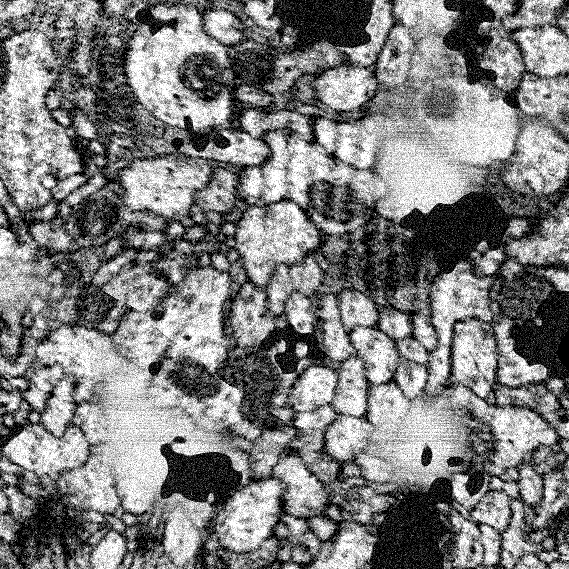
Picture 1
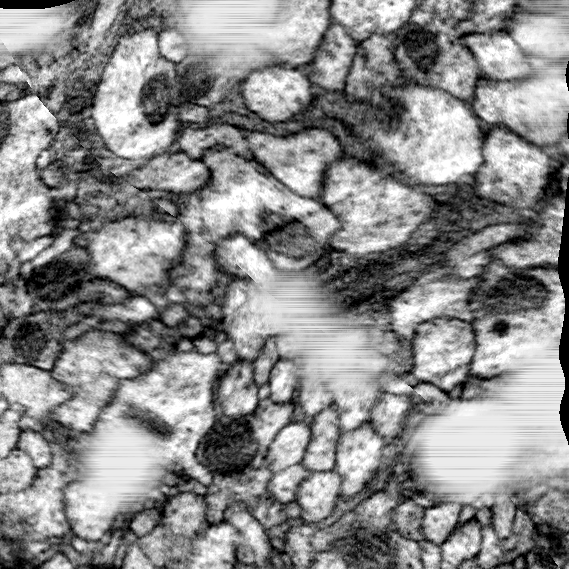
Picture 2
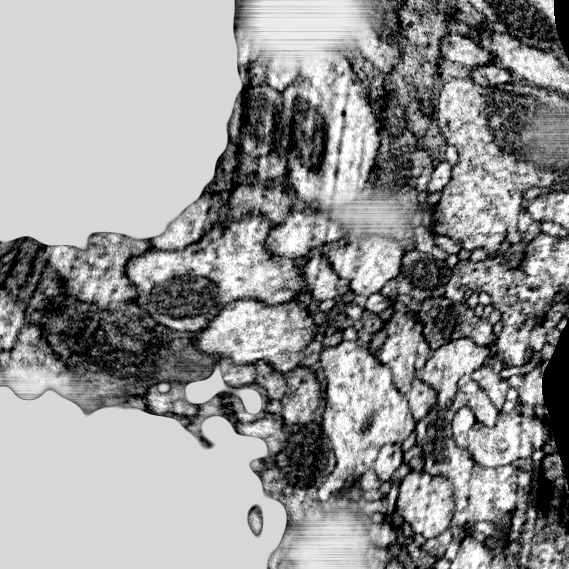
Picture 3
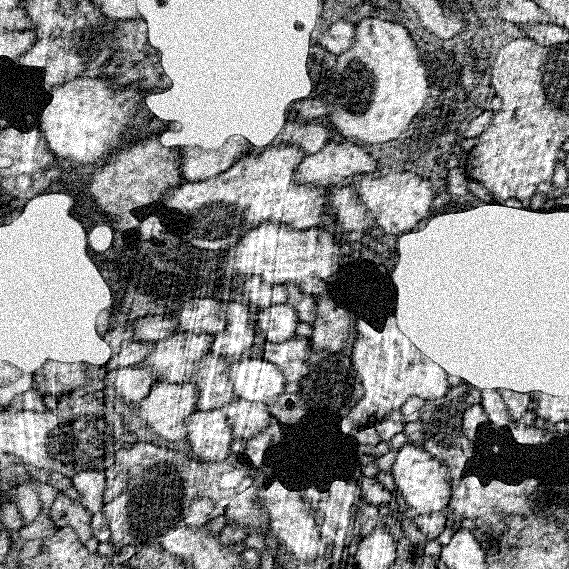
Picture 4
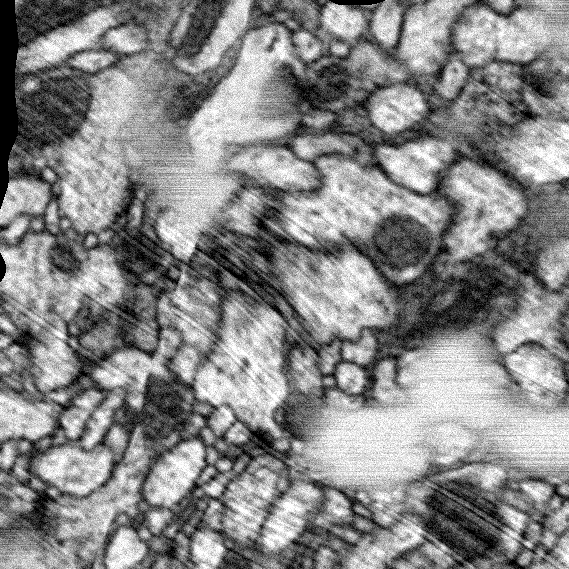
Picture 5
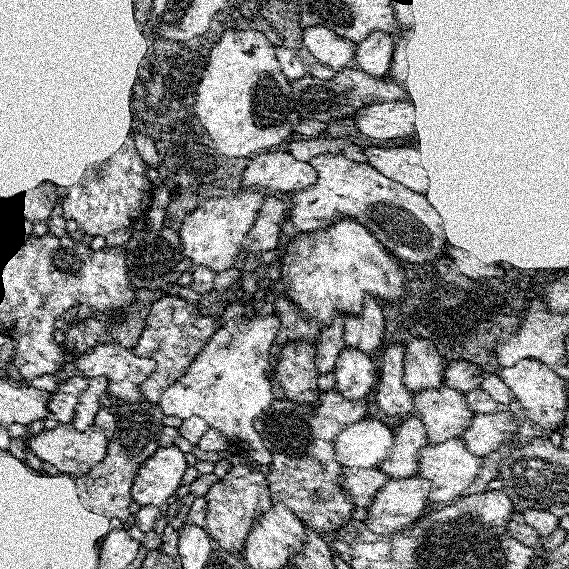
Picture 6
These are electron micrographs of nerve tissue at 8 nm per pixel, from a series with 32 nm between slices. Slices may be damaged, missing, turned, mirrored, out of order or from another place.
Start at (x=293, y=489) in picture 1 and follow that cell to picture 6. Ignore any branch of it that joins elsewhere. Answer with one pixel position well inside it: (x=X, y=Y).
(x=319, y=566)

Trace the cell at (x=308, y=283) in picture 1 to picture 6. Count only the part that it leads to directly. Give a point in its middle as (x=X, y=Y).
(x=370, y=334)

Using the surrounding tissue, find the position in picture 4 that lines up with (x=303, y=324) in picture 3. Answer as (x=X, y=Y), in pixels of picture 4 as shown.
(x=333, y=251)

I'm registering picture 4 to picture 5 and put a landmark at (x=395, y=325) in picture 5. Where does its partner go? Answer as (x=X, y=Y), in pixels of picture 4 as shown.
(x=220, y=275)

